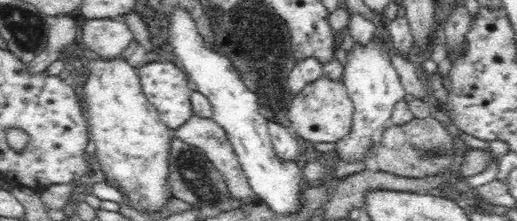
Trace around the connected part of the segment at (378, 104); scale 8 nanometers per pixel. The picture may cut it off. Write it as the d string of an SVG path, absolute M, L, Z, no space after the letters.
M380 20L379 32L375 33L373 39L365 45L355 43L354 48L347 53L342 83L353 102L354 113L351 133L335 144L335 153L343 162L356 163L358 160L363 160L367 151L374 145L377 147L378 139L389 125L395 105L399 104L406 95L399 81L399 75L387 57L388 51L383 48L384 45L388 47L391 54L393 50L384 32L383 22Z

